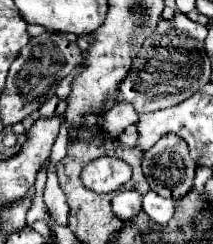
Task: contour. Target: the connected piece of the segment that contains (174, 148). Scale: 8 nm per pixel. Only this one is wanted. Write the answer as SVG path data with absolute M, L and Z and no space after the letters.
M166 134L144 152L142 172L156 194L176 200L192 190L196 162L192 162L188 144L182 138Z

